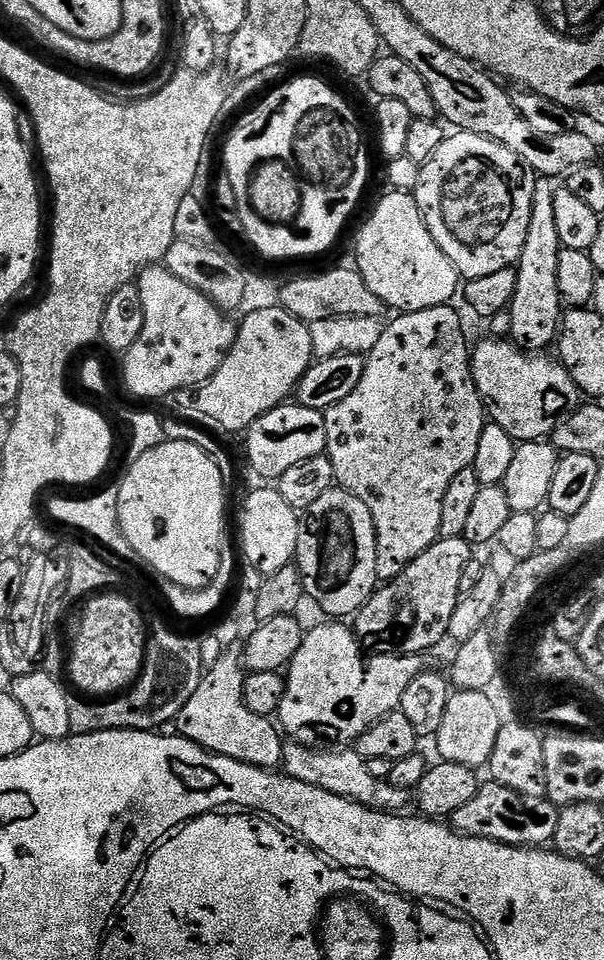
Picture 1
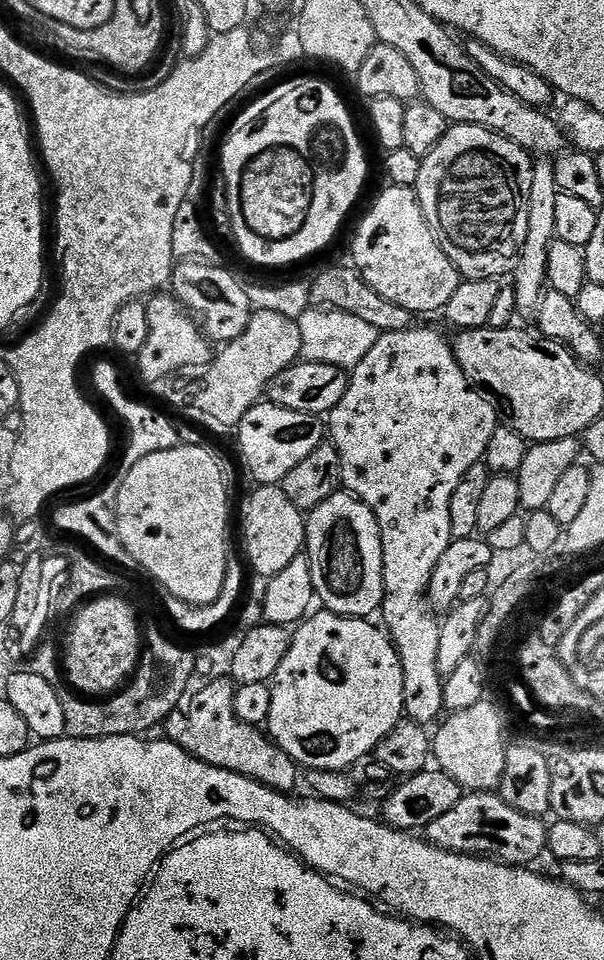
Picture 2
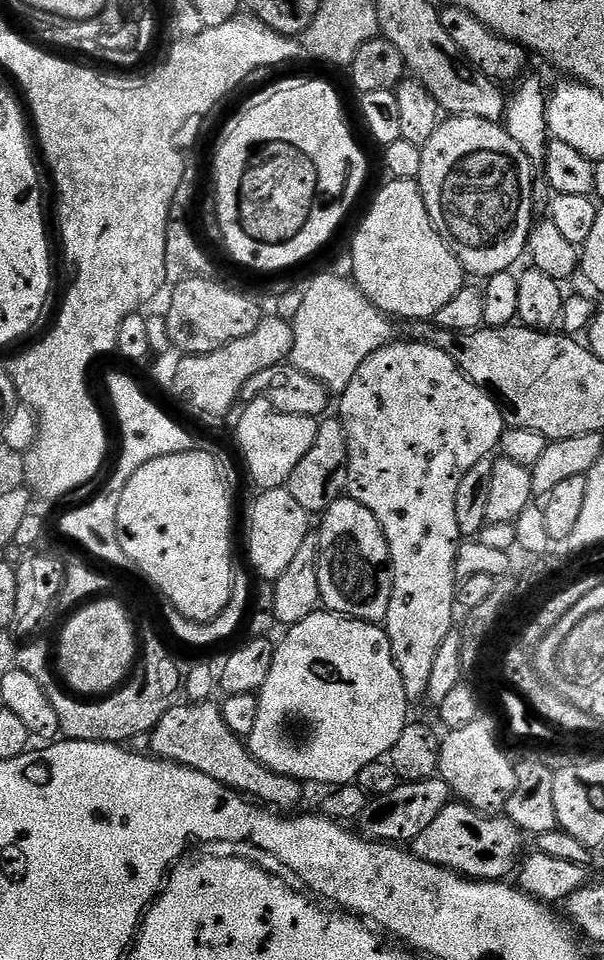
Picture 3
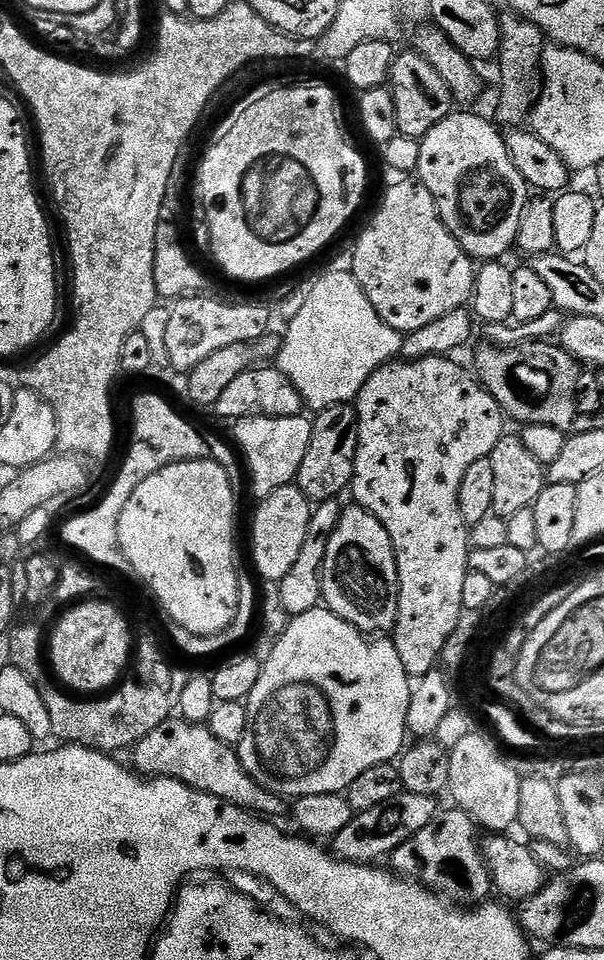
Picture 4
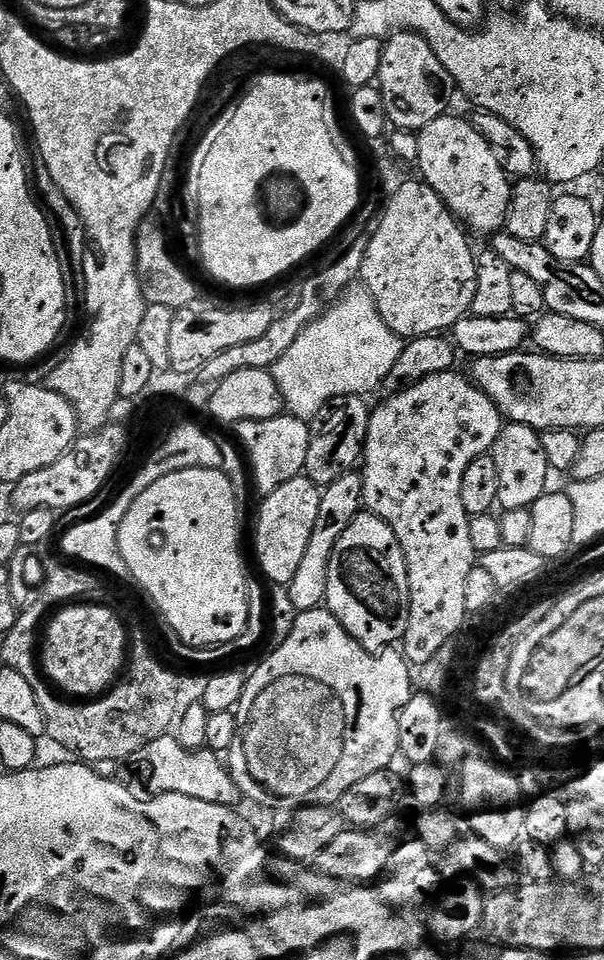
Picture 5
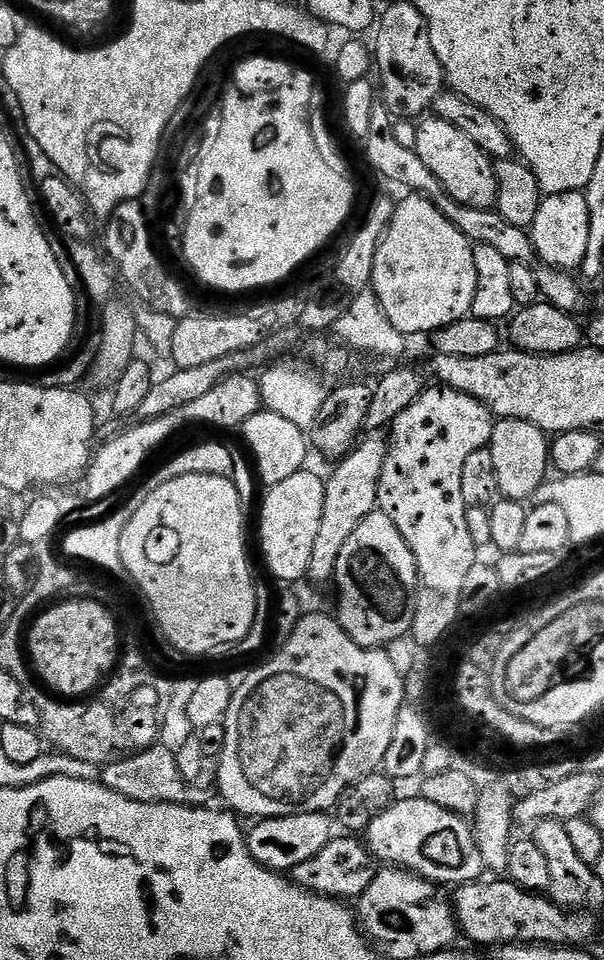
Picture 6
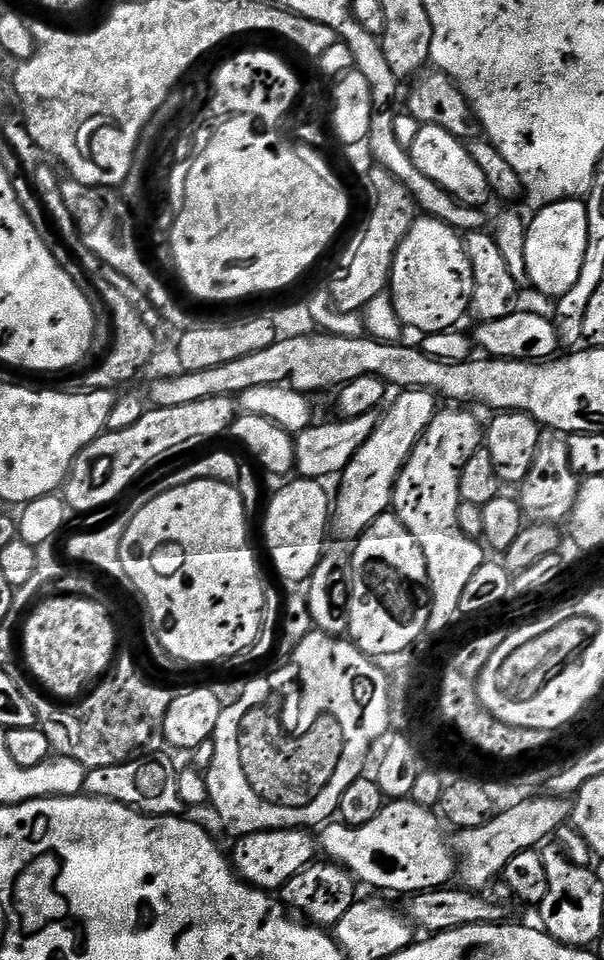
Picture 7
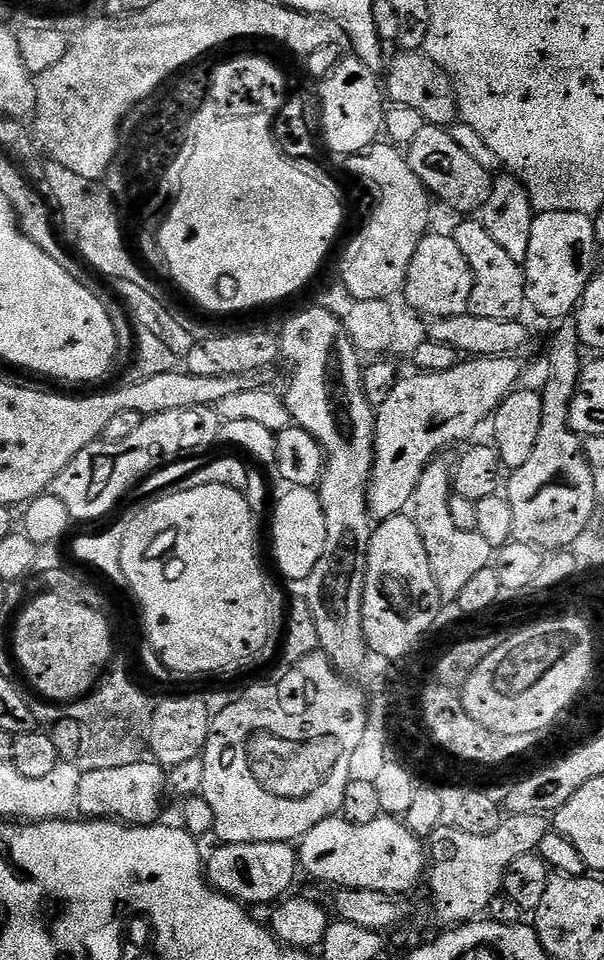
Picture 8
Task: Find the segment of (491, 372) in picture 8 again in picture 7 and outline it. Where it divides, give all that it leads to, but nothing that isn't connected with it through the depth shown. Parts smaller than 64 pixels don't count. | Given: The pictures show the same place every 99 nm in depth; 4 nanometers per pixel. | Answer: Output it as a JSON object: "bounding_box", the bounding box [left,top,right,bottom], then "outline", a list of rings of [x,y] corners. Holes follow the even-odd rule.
{"bounding_box":[330,390,438,542],"outline":[[[404,390],[392,405],[383,409],[374,434],[366,438],[362,450],[354,454],[338,477],[340,489],[334,492],[334,507],[330,512],[330,528],[341,541],[355,542],[378,517],[392,507],[392,495],[398,474],[406,466],[414,446],[430,426],[438,411],[437,397],[423,390]]]}

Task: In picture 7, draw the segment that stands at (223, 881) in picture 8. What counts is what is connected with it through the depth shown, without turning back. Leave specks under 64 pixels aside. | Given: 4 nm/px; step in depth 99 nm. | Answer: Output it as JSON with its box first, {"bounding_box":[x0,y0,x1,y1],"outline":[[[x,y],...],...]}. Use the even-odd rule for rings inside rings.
{"bounding_box":[230,828,318,890],"outline":[[[275,828],[269,832],[255,832],[249,836],[239,837],[235,841],[232,852],[230,848],[230,859],[232,867],[236,870],[236,875],[240,879],[253,884],[255,888],[263,888],[265,890],[279,890],[294,874],[298,874],[303,868],[313,863],[318,856],[318,840],[311,831],[303,828]]]}

